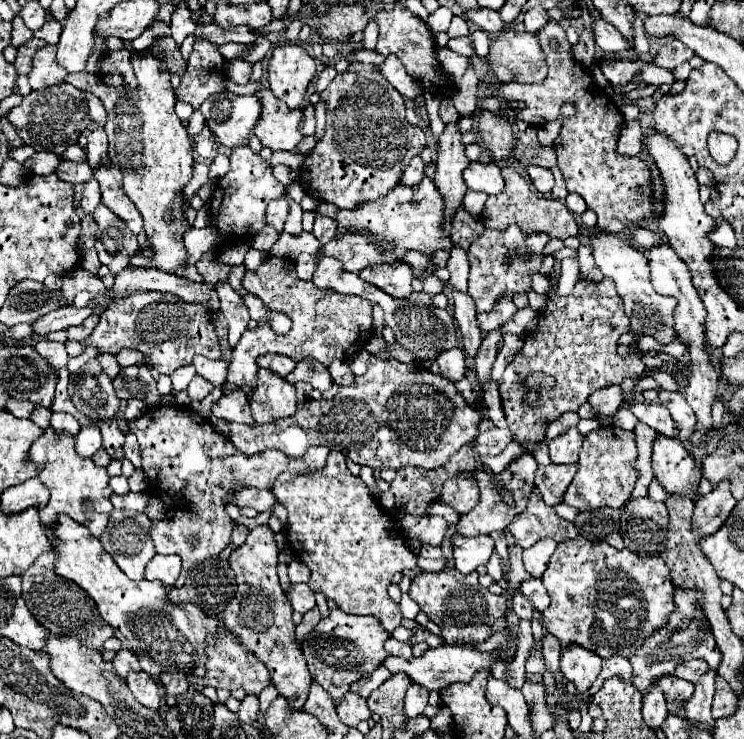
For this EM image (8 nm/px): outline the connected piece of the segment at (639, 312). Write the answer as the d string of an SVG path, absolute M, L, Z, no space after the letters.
M595 233L591 237L591 249L595 263L603 271L605 277L611 277L617 285L617 291L625 303L625 313L631 319L631 325L637 327L635 331L641 331L643 335L655 337L659 343L671 343L675 341L675 331L673 331L673 309L677 301L673 297L663 297L659 295L651 281L649 281L649 261L647 257L627 245L623 239L613 237L611 233Z

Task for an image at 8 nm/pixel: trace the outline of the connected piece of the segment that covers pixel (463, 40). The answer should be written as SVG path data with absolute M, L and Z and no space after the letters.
M455 37L455 39L449 39L447 47L455 53L461 53L465 57L471 57L473 55L473 41L469 37Z

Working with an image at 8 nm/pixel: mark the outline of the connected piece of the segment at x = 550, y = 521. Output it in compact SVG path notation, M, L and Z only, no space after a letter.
M535 487L529 505L523 511L523 515L517 515L513 525L509 525L509 531L515 537L515 543L523 549L535 545L537 541L549 537L553 541L565 541L577 537L577 527L565 519L561 519L553 507L549 507L539 489Z

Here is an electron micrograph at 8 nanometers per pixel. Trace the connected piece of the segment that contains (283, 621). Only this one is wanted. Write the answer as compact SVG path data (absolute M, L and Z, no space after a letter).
M267 525L251 531L247 543L231 553L229 563L237 577L237 593L223 611L223 623L269 667L277 693L289 701L289 707L293 711L303 711L313 679L309 677L305 657L295 641L295 623L291 621L293 609L279 585L277 555L275 533Z

